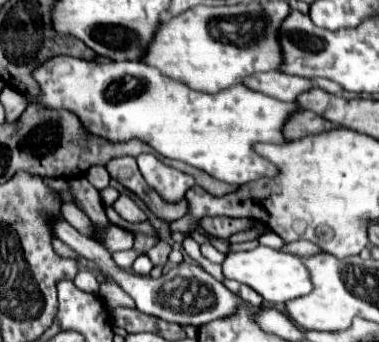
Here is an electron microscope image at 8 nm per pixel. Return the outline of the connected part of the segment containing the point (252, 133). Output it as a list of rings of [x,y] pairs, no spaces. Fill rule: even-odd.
[[[54,57],[34,71],[34,79],[42,89],[42,95],[34,101],[42,103],[44,107],[68,109],[76,113],[90,133],[106,137],[110,141],[128,141],[136,137],[148,143],[162,157],[184,161],[232,185],[244,185],[262,177],[274,179],[278,175],[278,167],[274,167],[268,159],[262,159],[262,155],[254,151],[254,145],[286,143],[282,127],[296,111],[300,111],[300,105],[296,101],[284,103],[258,91],[250,91],[246,85],[234,85],[228,91],[216,95],[194,91],[186,83],[166,77],[146,63],[96,63],[76,57]]]

